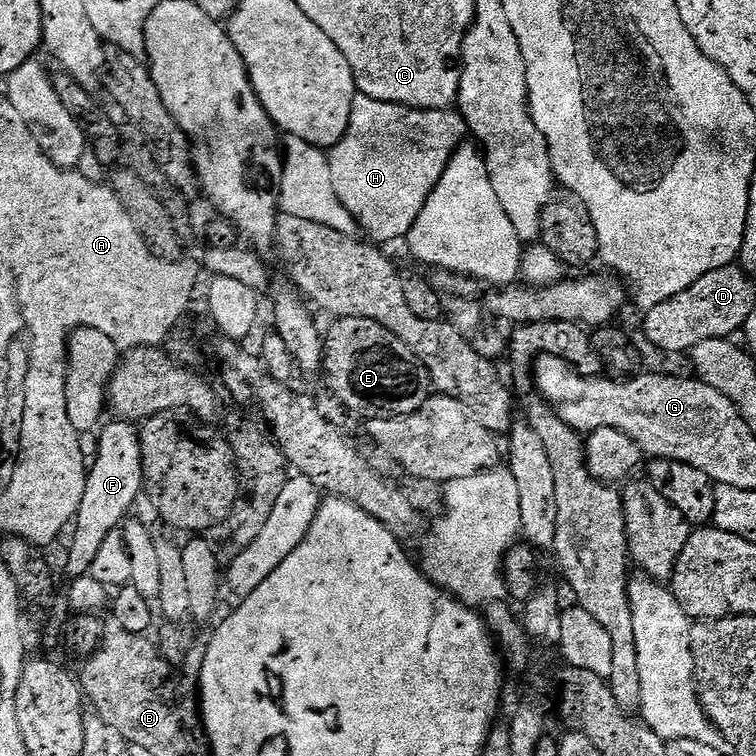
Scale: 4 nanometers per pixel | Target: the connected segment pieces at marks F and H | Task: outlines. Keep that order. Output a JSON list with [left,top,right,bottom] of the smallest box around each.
[[66,418,143,580],[327,94,468,242]]

